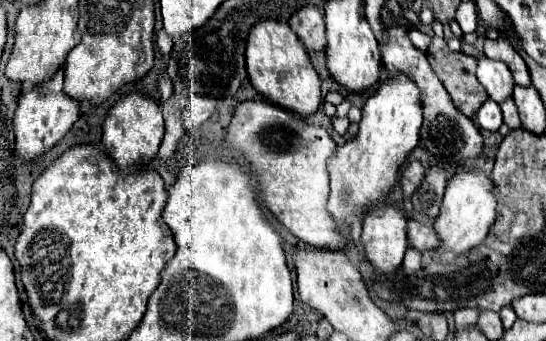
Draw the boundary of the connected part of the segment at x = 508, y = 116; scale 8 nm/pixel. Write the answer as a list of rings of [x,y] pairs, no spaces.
[[[513,100],[501,104],[501,110],[503,110],[503,124],[507,124],[509,128],[521,128],[521,120],[517,116],[517,106],[513,104]]]

